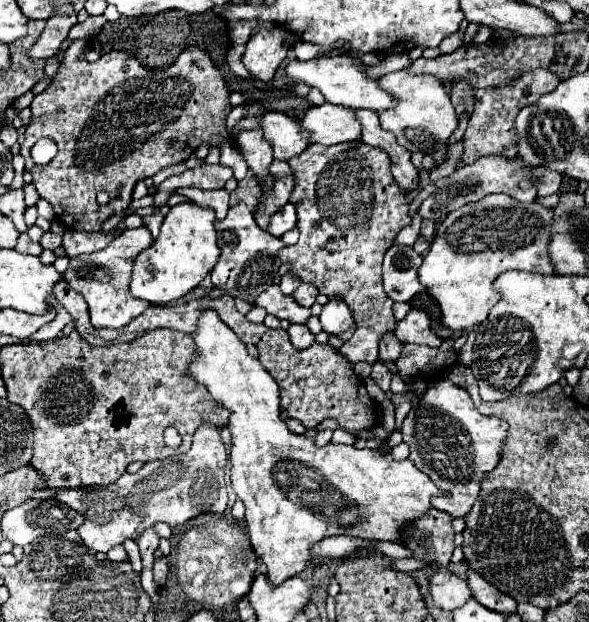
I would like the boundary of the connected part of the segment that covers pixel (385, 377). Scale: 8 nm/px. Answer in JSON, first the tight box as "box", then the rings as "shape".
{"box":[371,361,393,391],"shape":[[[381,361],[373,363],[373,373],[371,373],[371,377],[375,379],[375,383],[377,383],[383,391],[389,391],[389,383],[391,383],[391,379],[393,379],[393,373],[387,369],[385,363],[381,363]]]}

